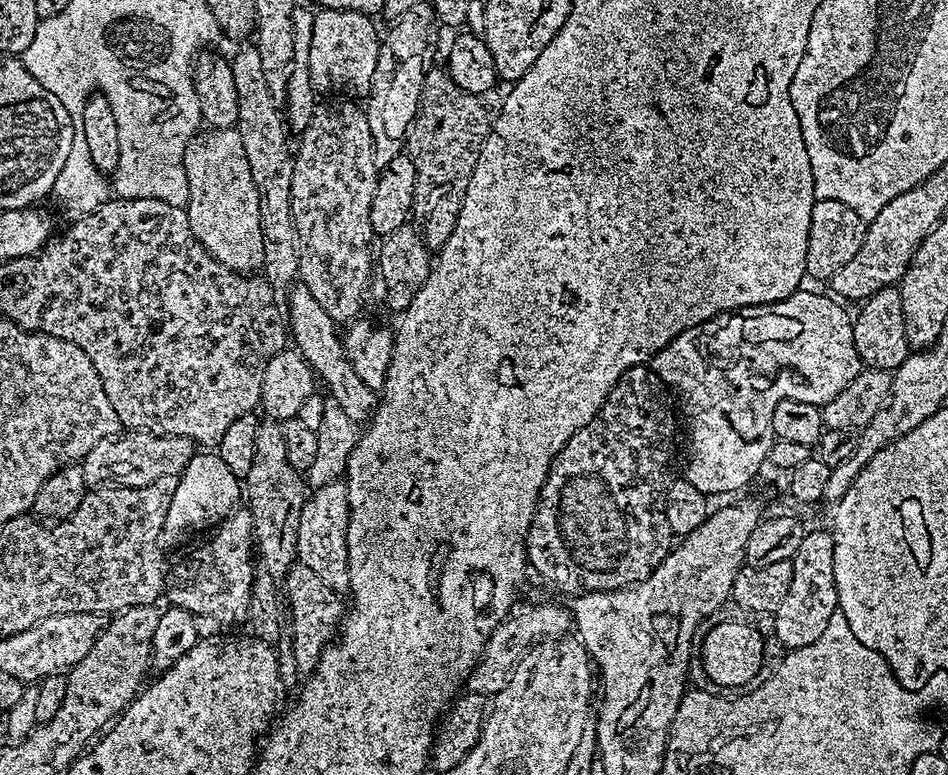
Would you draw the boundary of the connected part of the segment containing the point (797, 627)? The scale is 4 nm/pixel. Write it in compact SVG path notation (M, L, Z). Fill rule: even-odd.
M809 531L802 546L798 546L798 550L792 555L791 561L790 594L786 594L786 602L782 602L782 606L774 614L776 640L784 650L810 646L822 634L822 630L826 630L826 622L830 622L830 618L838 611L831 531Z

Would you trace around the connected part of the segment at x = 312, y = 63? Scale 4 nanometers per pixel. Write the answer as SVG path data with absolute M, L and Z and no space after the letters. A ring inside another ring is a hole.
M319 9L317 11L317 15L315 16L314 20L311 19L310 25L312 27L311 32L311 43L309 45L309 54L308 54L308 68L309 68L309 75L311 76L311 82L313 87L317 90L322 92L322 90L330 89L336 82L336 80L340 80L342 82L350 82L351 86L354 88L360 88L360 90L365 89L369 81L372 80L374 66L377 64L377 52L380 49L379 41L380 41L380 34L379 31L376 32L376 28L372 25L373 21L360 12L342 12L342 11L330 11L328 9Z

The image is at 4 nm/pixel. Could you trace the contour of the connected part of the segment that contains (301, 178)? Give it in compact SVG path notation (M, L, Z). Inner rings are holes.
M346 106L344 108L336 108L332 112L323 116L320 124L319 122L313 127L314 134L310 140L306 143L302 143L295 160L291 161L290 174L291 174L291 186L290 186L290 200L289 208L291 214L291 234L292 234L292 248L293 248L293 265L294 272L297 272L297 281L302 283L306 290L308 290L310 296L314 298L314 302L318 303L318 306L322 307L324 313L331 318L336 326L342 326L342 323L350 321L358 312L360 308L360 296L356 290L358 284L358 278L365 268L367 262L369 265L370 256L368 260L368 254L366 252L366 244L362 236L363 232L366 232L366 221L369 208L369 202L373 200L374 185L376 184L376 163L373 158L372 152L372 136L368 132L368 118L365 111L360 107Z

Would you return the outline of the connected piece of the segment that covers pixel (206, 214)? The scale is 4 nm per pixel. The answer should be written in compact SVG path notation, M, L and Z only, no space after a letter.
M235 127L230 129L204 130L185 148L182 148L182 180L186 185L186 196L192 201L188 204L186 223L192 234L198 238L216 262L221 265L233 264L233 269L240 270L243 264L252 260L261 247L261 231L256 191L252 185L248 163L244 158L240 132Z

